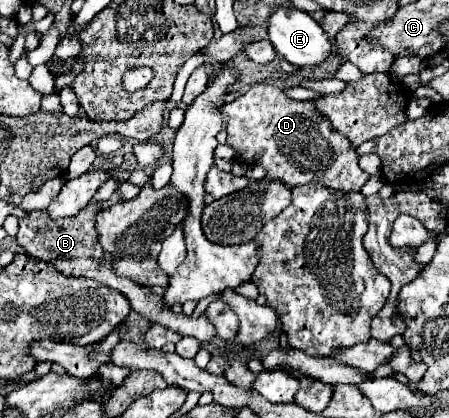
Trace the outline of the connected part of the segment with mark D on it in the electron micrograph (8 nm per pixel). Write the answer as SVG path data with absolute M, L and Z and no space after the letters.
M253 84L247 92L227 102L227 144L235 150L235 162L259 164L271 178L281 178L287 186L317 182L331 190L361 190L369 180L357 164L355 148L321 116L313 102L289 98L273 84Z

